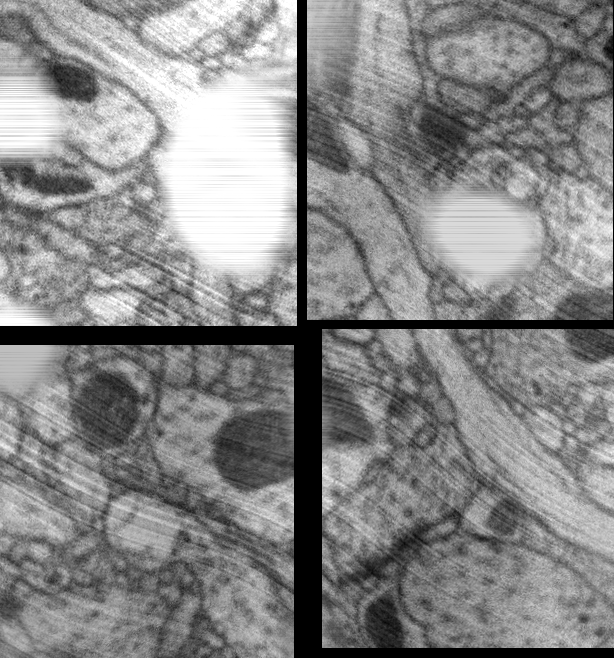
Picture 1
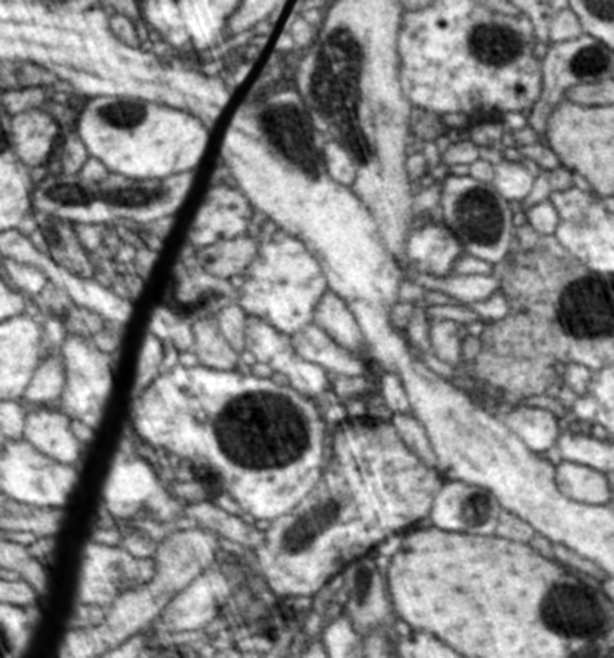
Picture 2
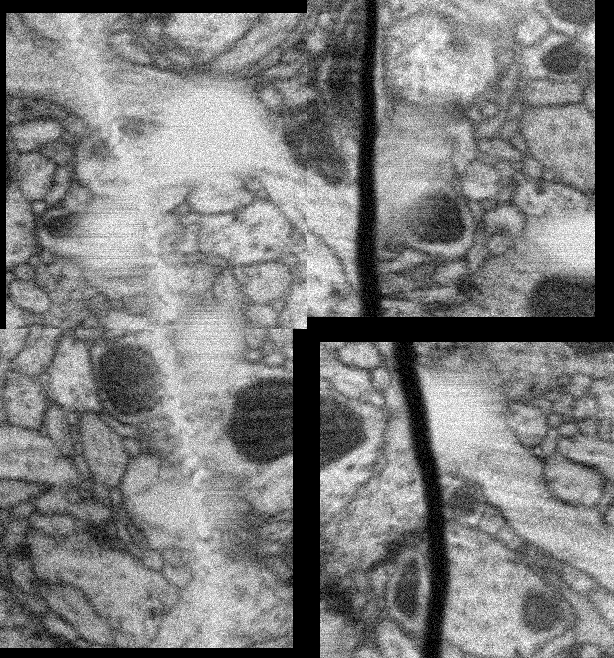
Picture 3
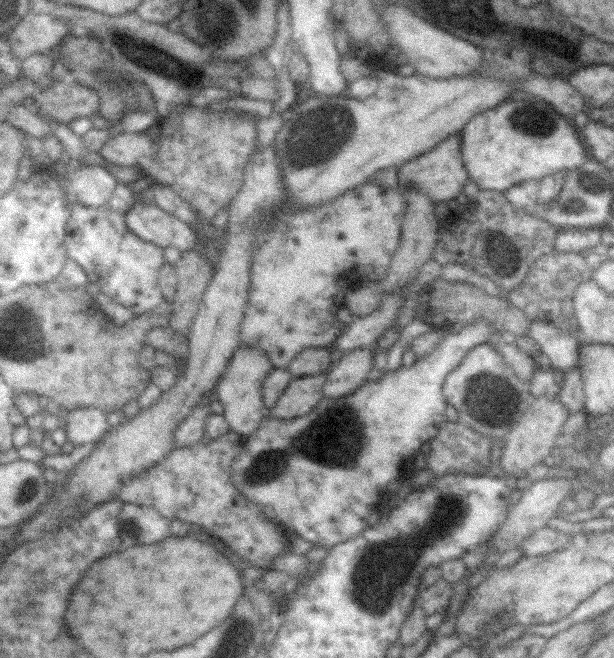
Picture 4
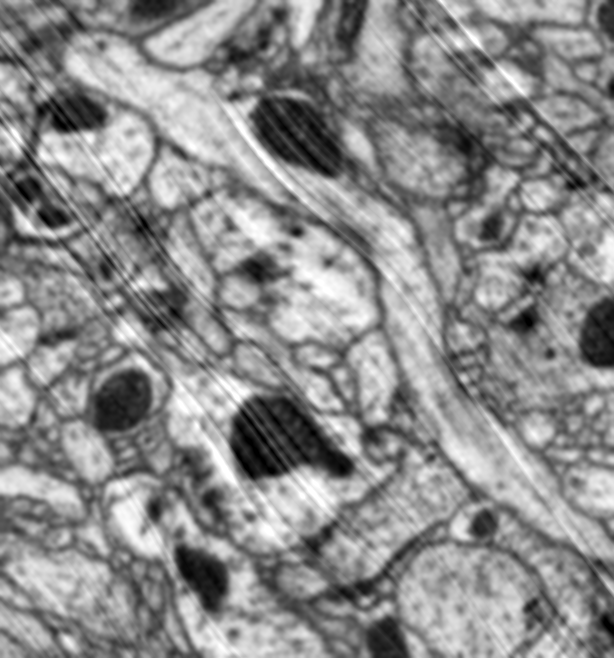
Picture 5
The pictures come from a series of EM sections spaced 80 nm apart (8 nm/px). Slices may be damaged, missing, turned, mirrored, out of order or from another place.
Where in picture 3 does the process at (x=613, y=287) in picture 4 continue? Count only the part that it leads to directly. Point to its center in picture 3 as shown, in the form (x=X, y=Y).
(x=29, y=297)

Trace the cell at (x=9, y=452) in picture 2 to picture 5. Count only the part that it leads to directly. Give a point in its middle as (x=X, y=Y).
(x=13, y=481)

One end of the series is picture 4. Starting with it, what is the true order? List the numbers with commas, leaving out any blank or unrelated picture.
4, 5, 1, 3, 2

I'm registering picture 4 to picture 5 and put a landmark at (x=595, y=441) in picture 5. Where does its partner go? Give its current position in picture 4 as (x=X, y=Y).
(x=21, y=440)

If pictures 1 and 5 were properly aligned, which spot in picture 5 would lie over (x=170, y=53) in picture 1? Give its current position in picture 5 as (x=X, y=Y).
(x=186, y=61)

